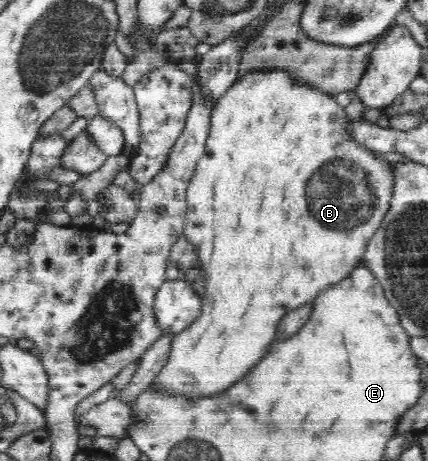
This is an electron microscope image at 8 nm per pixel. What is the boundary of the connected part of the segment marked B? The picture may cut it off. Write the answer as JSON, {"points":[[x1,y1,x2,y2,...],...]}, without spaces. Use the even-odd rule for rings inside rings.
{"points":[[280,71,270,73,252,73,234,83,220,99,219,105,211,112,209,137,204,156,199,160,196,174,192,177,187,190,186,226,182,237,192,243,200,271,204,275,204,294,201,297,200,314,190,326,172,337,168,360,160,374,153,381,150,392,163,398,185,400,189,406,196,406,202,400,224,398,228,390,234,390,236,384,244,382,259,362,267,356,276,341,276,331,280,321,290,312,308,306,314,302,323,290,343,281,362,261,370,239,380,228,392,198,392,177,389,164,380,160,369,150,364,150,354,141,344,137,344,126,349,122,344,109,330,98,314,89,294,85,288,75]]}

